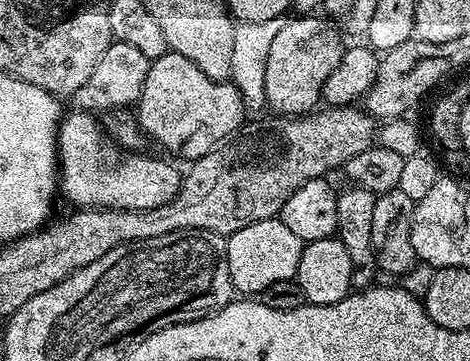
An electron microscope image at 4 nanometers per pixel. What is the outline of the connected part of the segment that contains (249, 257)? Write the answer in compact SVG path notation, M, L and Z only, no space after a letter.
M281 218L252 222L252 226L244 226L244 230L236 230L225 237L226 257L228 258L228 274L232 278L232 286L238 294L260 294L272 286L272 282L284 282L295 279L300 266L303 240L296 238L288 226L284 226Z

